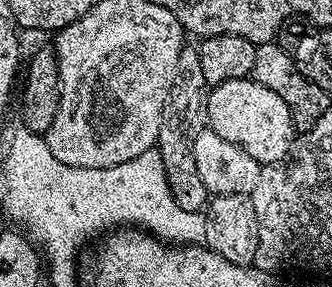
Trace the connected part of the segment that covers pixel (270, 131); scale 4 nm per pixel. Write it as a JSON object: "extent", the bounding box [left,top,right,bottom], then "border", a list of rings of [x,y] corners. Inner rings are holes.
{"extent":[206,77,294,165],"border":[[[251,77],[215,84],[206,95],[206,123],[218,137],[238,145],[262,165],[280,165],[288,158],[294,142],[290,109],[278,93],[258,85]]]}

